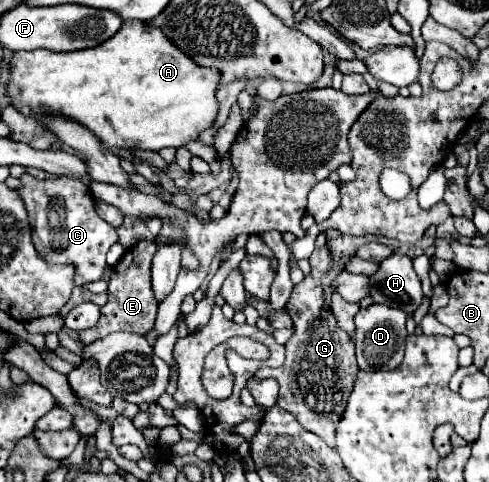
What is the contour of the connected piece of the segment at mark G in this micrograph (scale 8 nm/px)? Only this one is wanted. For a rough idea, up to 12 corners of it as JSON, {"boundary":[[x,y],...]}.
{"boundary":[[329,250],[285,306],[277,406],[335,446],[359,366],[325,302]]}

